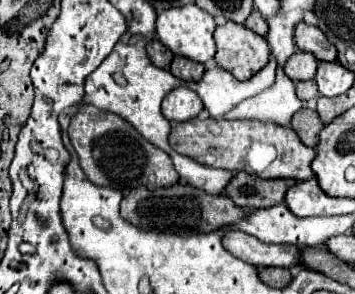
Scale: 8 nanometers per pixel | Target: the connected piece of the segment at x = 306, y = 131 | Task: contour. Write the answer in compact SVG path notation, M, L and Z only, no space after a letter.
M307 108L297 110L295 116L293 116L291 126L293 126L293 130L297 132L297 136L301 138L303 144L307 144L311 148L317 146L317 136L319 136L319 132L323 128L317 110L307 110Z

